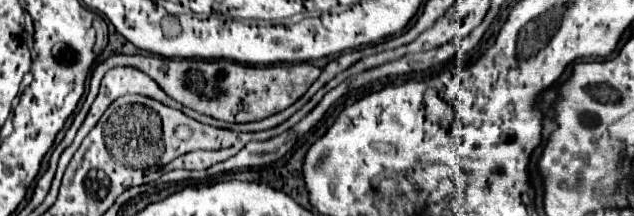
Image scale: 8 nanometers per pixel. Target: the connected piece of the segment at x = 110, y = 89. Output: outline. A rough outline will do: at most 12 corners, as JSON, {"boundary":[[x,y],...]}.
{"boundary":[[113,67],[105,73],[75,151],[95,127],[103,111],[117,97],[131,93],[151,97],[181,111],[153,79],[135,67]]}

